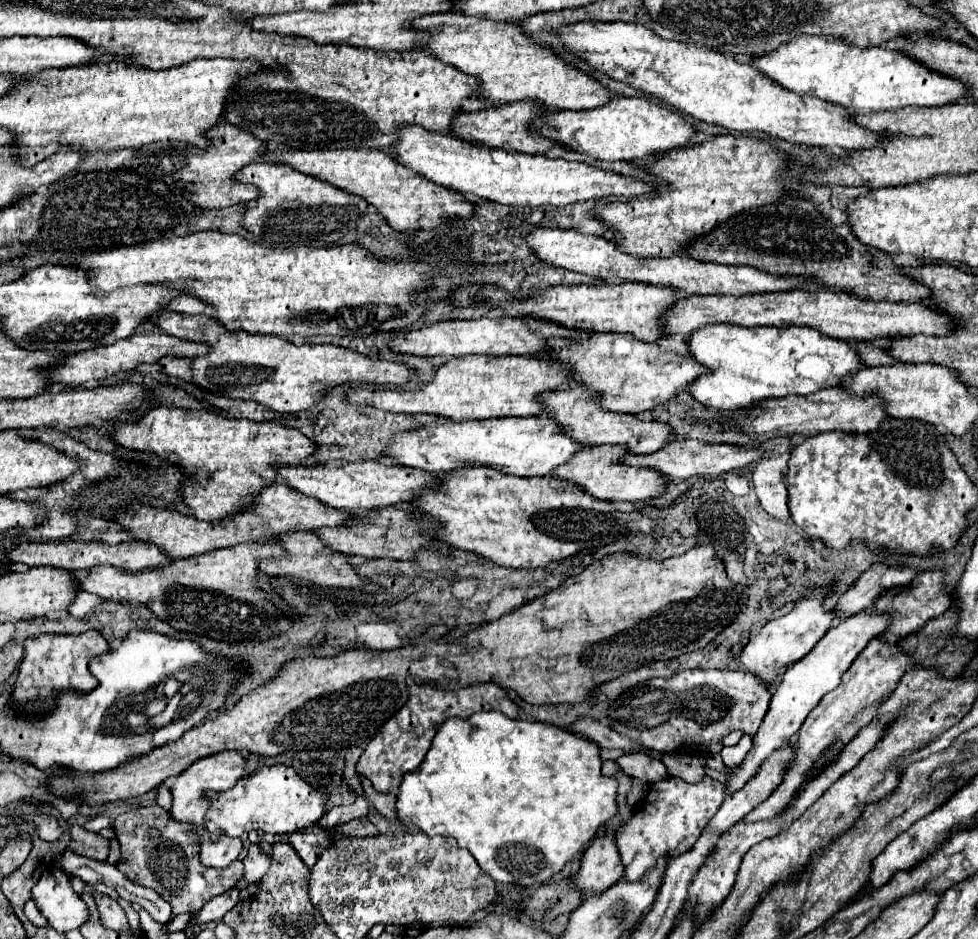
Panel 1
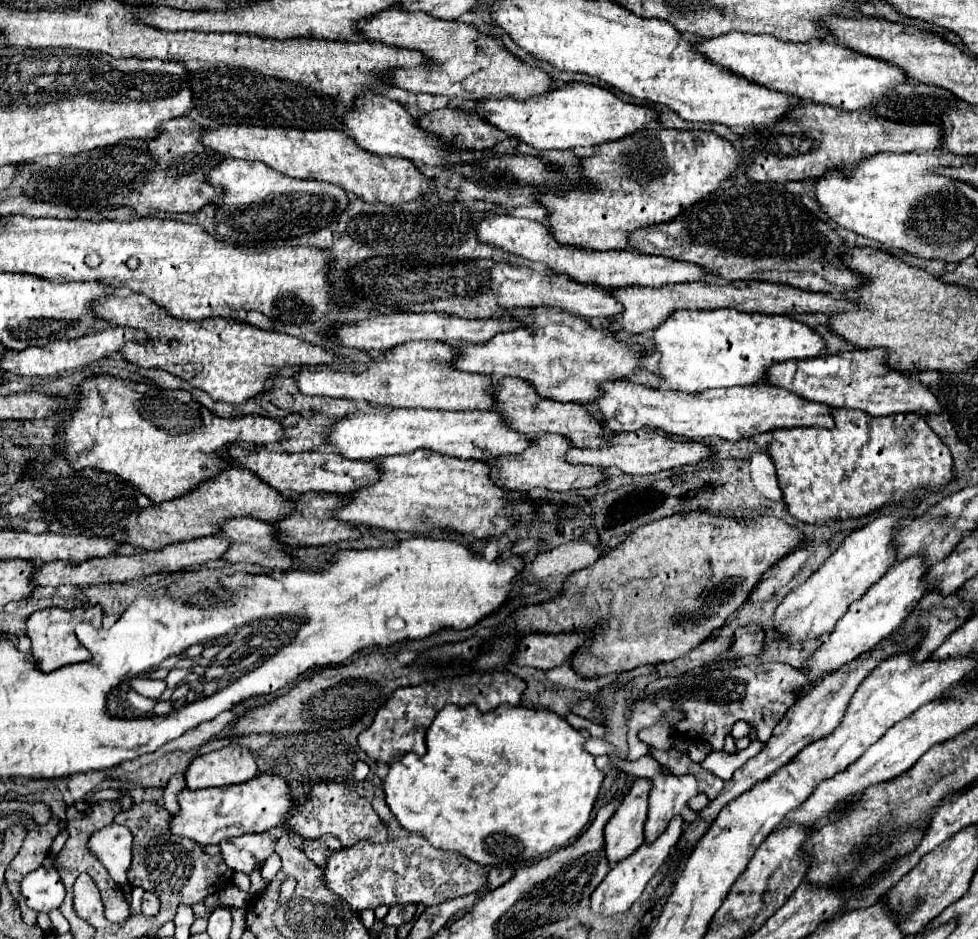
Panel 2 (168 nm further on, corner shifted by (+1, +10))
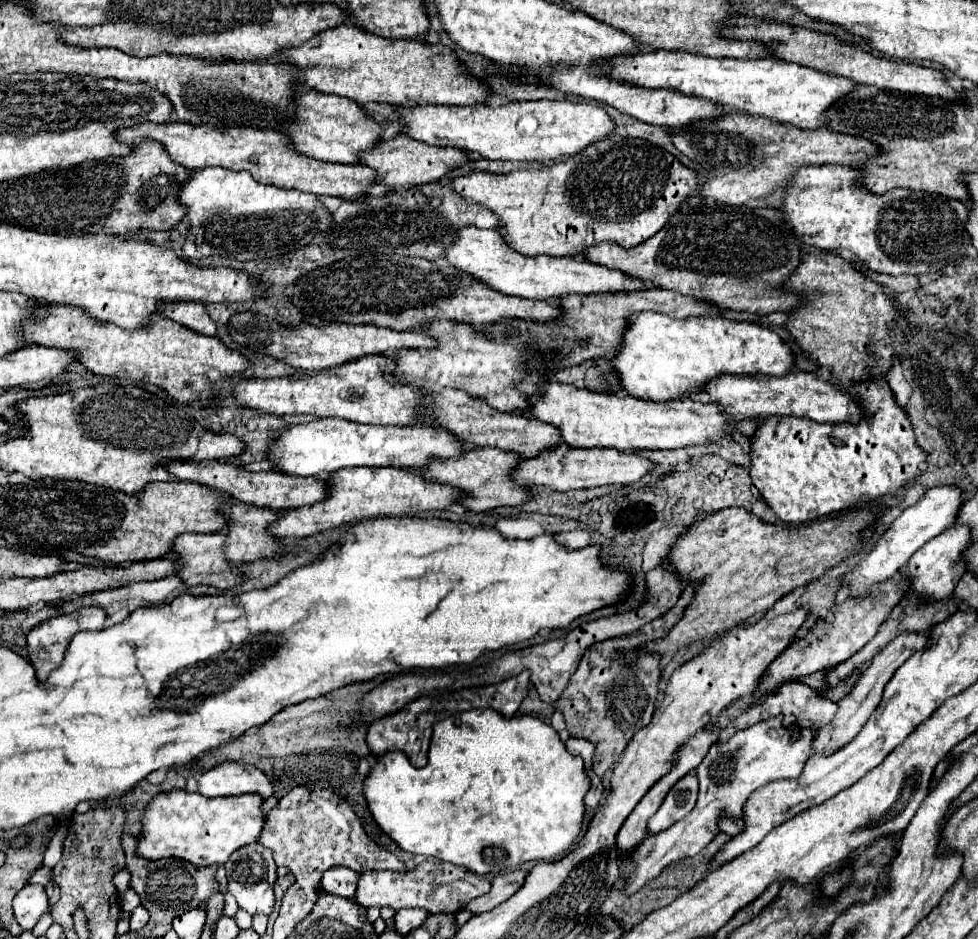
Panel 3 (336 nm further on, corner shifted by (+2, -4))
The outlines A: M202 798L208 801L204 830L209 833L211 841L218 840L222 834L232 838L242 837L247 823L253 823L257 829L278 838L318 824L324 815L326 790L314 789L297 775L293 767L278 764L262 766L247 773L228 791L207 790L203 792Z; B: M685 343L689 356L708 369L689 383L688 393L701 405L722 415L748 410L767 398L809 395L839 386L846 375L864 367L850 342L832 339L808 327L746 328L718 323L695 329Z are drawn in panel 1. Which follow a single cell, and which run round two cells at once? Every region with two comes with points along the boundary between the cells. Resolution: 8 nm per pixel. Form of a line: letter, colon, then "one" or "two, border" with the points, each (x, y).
A: one
B: one

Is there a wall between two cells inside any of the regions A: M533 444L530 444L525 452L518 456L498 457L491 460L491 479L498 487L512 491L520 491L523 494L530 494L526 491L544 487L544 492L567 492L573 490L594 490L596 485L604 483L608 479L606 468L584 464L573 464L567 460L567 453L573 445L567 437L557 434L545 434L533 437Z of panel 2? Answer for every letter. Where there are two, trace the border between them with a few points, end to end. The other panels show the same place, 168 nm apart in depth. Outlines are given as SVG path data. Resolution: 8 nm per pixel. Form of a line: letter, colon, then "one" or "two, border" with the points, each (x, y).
A: one

